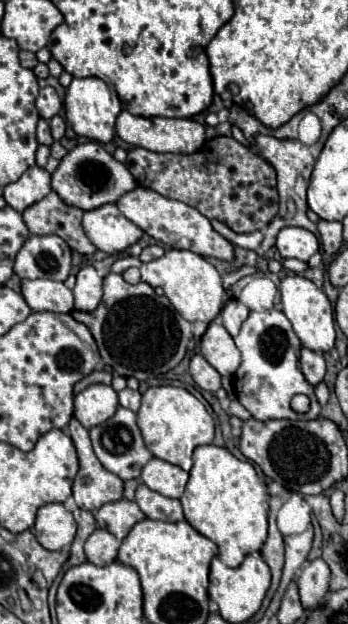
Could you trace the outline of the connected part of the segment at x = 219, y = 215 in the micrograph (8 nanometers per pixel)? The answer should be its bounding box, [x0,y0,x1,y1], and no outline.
[126,136,278,232]

